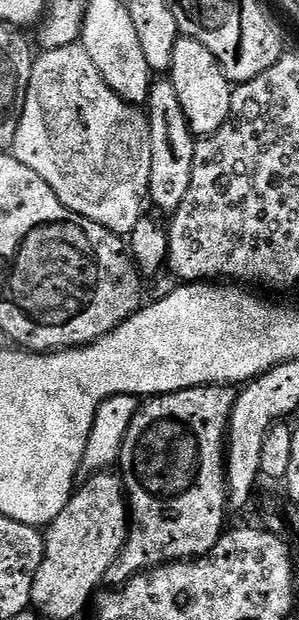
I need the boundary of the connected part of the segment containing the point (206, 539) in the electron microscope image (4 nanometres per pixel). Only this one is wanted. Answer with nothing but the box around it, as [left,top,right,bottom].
[106,386,237,586]

